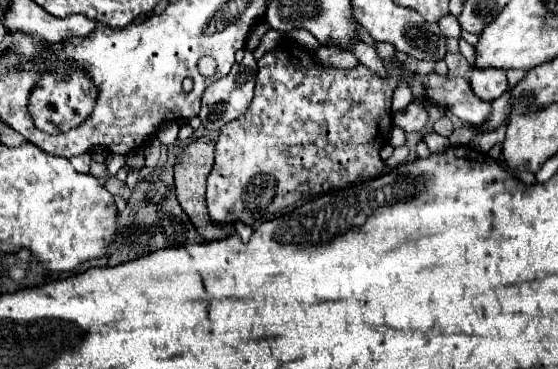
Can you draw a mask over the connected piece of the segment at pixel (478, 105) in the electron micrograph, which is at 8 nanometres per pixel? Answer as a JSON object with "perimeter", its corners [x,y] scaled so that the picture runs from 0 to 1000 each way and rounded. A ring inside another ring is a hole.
{"perimeter":[[[771,195],[760,206],[760,238],[771,276],[799,287],[803,304],[835,336],[864,341],[882,309],[882,276],[864,276],[864,266],[846,255],[842,228],[832,211],[796,211]]]}

